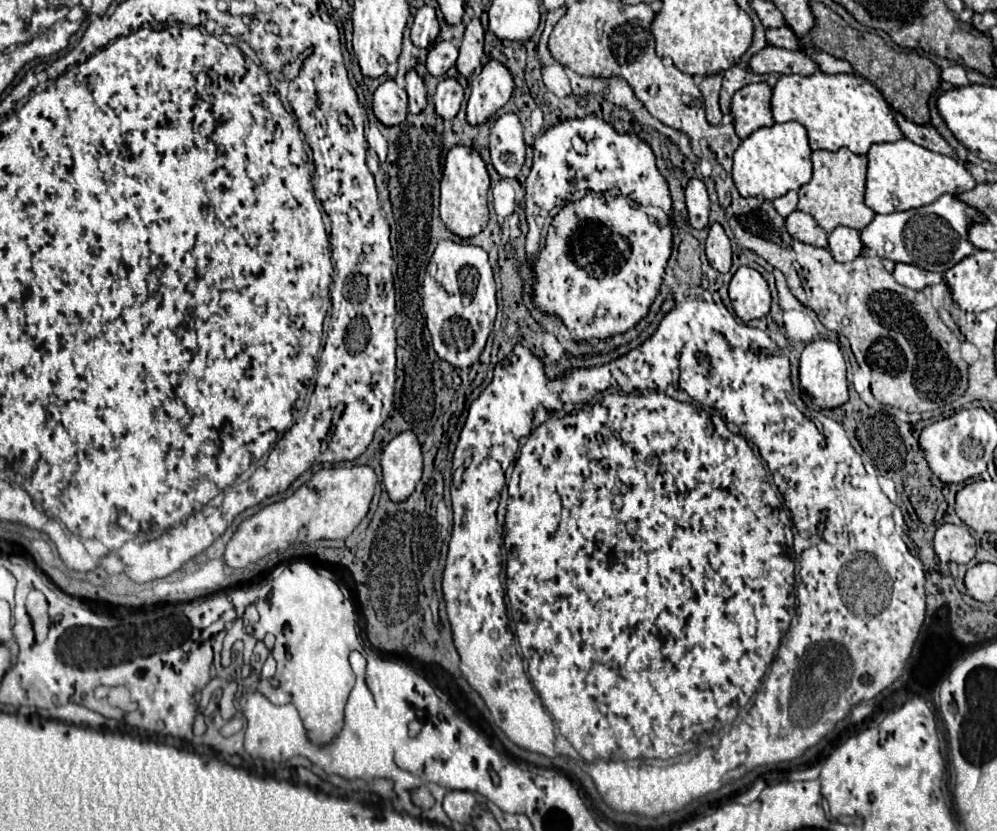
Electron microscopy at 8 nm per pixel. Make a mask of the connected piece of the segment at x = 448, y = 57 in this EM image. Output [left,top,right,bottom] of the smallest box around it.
[426,41,458,77]

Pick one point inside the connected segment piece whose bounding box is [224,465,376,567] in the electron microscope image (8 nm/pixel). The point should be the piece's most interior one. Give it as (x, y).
(330, 506)

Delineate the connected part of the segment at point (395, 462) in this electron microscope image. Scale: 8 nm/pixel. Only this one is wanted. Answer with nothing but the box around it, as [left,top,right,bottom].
[382,433,422,503]

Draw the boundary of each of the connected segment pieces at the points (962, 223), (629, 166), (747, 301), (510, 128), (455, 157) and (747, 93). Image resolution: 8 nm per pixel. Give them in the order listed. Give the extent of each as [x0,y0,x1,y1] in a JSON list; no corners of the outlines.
[[860,195,980,273],[526,115,672,341],[730,267,770,321],[490,113,524,177],[440,145,490,239],[730,83,774,139]]

